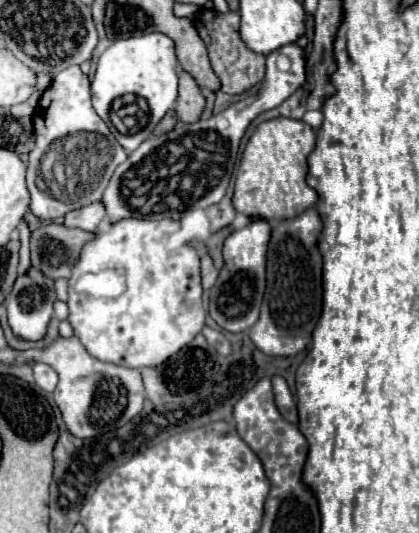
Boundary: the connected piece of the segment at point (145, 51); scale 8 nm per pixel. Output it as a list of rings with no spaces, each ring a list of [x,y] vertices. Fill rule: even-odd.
[[[149,32],[127,40],[115,40],[99,58],[97,72],[91,82],[91,94],[93,94],[93,108],[95,112],[105,120],[111,134],[117,138],[117,142],[127,150],[133,152],[143,140],[147,140],[157,126],[157,122],[165,116],[165,112],[175,104],[177,100],[177,56],[175,56],[175,44],[169,36],[161,32]],[[125,94],[137,94],[147,98],[151,108],[151,122],[145,130],[141,130],[135,136],[123,136],[117,132],[117,128],[109,120],[109,108],[113,100],[125,96]]]

